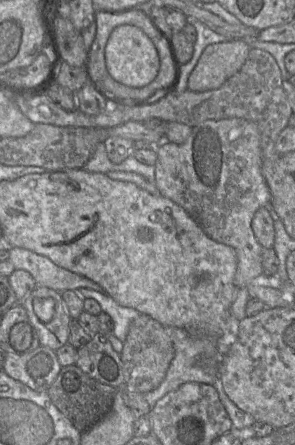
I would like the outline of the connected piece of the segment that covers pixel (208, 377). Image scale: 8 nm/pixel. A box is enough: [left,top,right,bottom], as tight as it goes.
[144,327,238,409]

